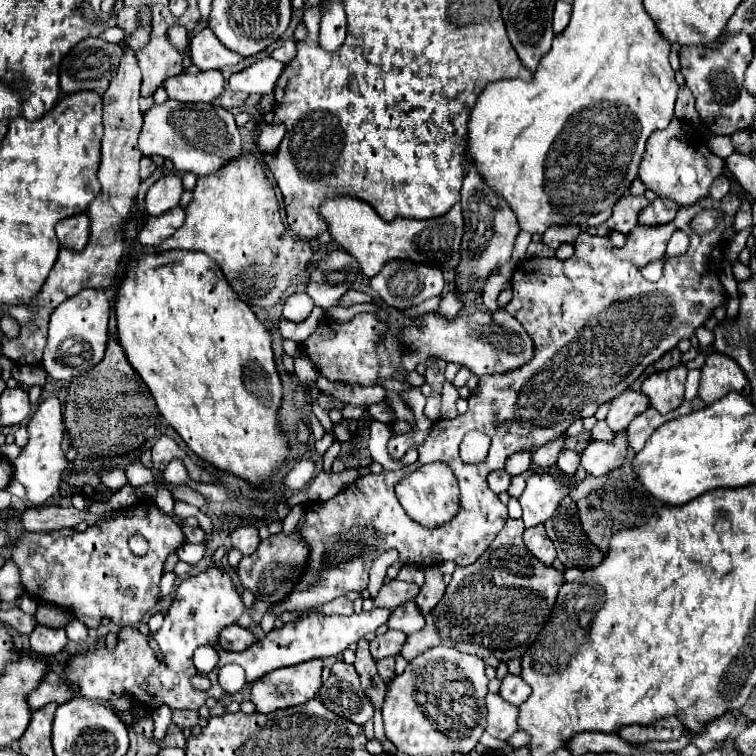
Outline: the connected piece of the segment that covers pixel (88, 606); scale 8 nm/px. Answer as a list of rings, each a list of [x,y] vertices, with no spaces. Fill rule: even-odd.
[[[143,501],[135,507],[117,511],[119,515],[89,525],[87,531],[75,529],[59,529],[59,531],[39,531],[39,533],[23,533],[11,545],[11,559],[19,567],[21,583],[25,593],[41,603],[51,603],[61,609],[73,611],[73,615],[85,623],[87,627],[99,627],[101,617],[109,617],[119,627],[135,627],[143,621],[147,613],[151,613],[159,603],[159,579],[163,575],[163,563],[169,553],[177,551],[183,543],[183,529],[175,523],[173,517],[167,517],[153,501]],[[141,533],[149,543],[149,551],[145,557],[137,557],[129,551],[129,537]]]

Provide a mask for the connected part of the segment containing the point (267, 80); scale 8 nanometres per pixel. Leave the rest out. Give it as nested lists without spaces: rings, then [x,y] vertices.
[[[273,57],[259,59],[251,67],[231,75],[231,79],[227,81],[227,87],[231,91],[243,91],[247,95],[251,95],[251,93],[257,93],[257,95],[273,93],[275,83],[277,83],[279,75],[283,73],[283,67],[285,65],[281,65]]]

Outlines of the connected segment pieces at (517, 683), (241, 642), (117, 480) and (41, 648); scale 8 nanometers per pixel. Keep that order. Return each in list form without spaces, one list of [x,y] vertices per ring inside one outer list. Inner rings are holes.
[[[507,675],[501,683],[501,689],[499,689],[499,695],[509,701],[511,705],[519,707],[529,695],[531,695],[531,687],[517,675]]]
[[[229,625],[219,633],[219,645],[225,651],[243,651],[255,641],[255,635],[249,629],[243,629],[239,625]]]
[[[113,467],[111,471],[107,471],[105,469],[105,473],[103,473],[103,479],[101,479],[107,487],[111,487],[111,489],[119,489],[119,487],[123,487],[123,485],[127,485],[127,477],[125,477],[125,473],[123,473],[123,469],[119,469],[119,467]]]
[[[37,625],[31,633],[31,649],[39,655],[57,655],[67,647],[69,639],[65,629],[51,629]]]

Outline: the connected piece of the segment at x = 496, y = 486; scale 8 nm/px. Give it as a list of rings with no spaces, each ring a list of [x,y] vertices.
[[[493,471],[487,475],[487,483],[489,483],[489,489],[499,495],[499,493],[507,491],[507,487],[511,483],[511,475],[507,471]]]

